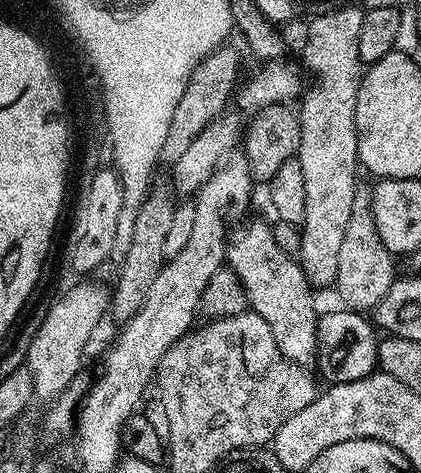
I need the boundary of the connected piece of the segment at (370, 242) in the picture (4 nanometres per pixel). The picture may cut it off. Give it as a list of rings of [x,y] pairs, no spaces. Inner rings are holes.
[[[359,189],[355,192],[353,201],[353,213],[349,213],[349,222],[345,224],[345,237],[341,241],[341,254],[337,257],[337,277],[333,284],[334,290],[339,290],[339,299],[344,308],[360,313],[374,312],[375,307],[389,293],[397,278],[395,272],[396,256],[392,255],[385,245],[381,245],[381,237],[377,237],[377,225],[373,225],[373,213],[371,212],[371,193],[367,189]]]

